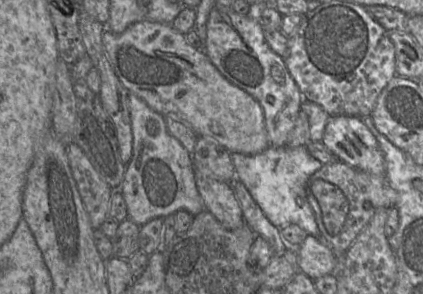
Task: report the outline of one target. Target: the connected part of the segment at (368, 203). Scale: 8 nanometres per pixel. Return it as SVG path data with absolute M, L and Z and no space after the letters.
M336 159L307 181L306 194L323 238L337 255L344 255L378 208L395 206L398 194L383 175L354 168Z

